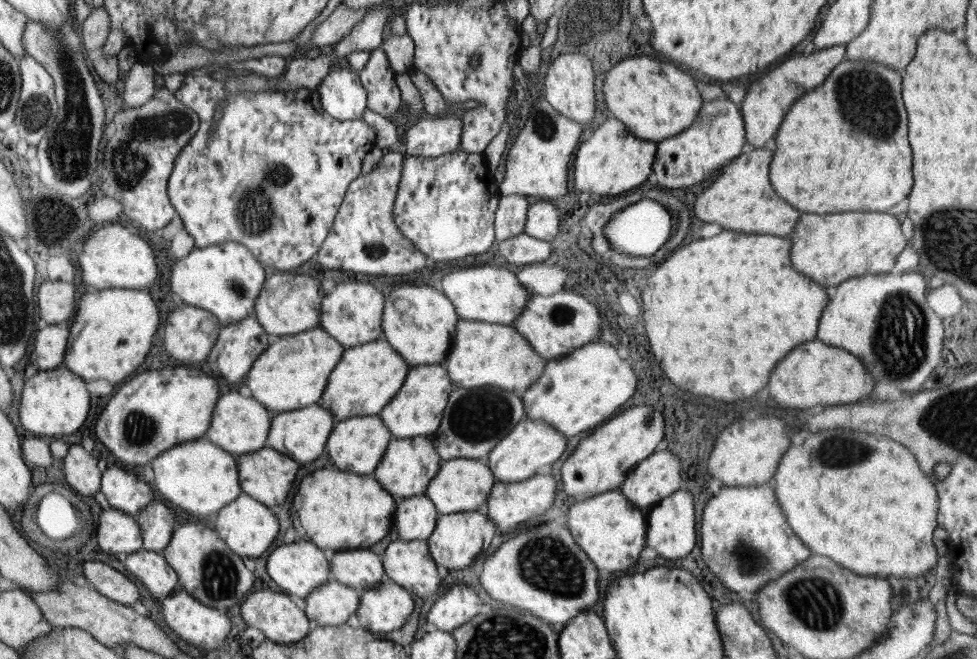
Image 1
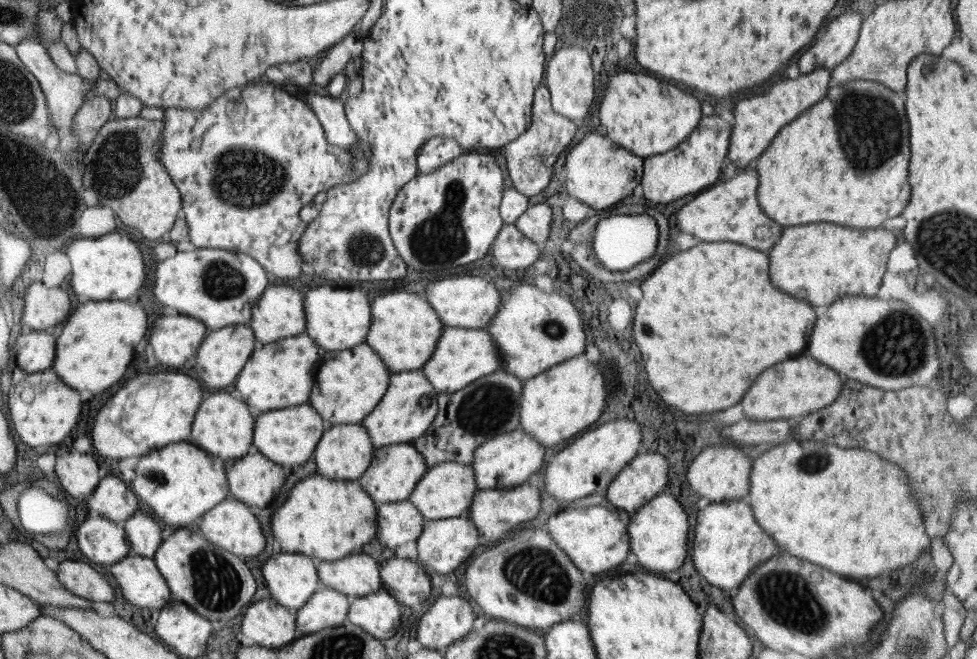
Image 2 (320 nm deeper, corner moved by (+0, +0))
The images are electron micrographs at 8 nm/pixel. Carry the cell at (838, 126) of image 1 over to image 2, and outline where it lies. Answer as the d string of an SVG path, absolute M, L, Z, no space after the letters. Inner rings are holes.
M863 78L829 88L818 106L784 126L754 162L760 182L758 202L766 214L768 198L769 217L783 227L830 222L878 228L884 220L900 216L910 200L904 102L887 86ZM800 208L806 218L800 218Z

